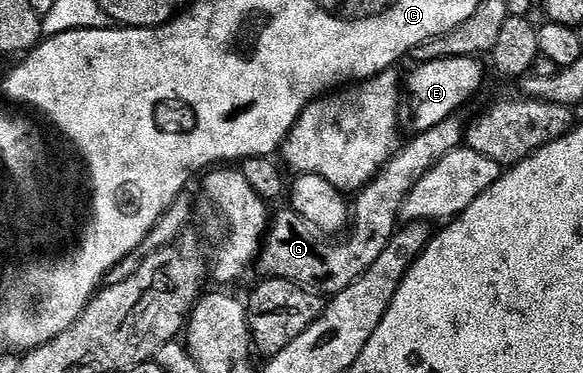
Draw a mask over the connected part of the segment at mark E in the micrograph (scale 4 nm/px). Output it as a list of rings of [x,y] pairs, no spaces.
[[[456,56],[455,58],[441,58],[431,62],[421,63],[410,75],[404,78],[404,94],[408,99],[408,118],[414,125],[415,131],[436,128],[436,124],[444,124],[444,120],[455,117],[458,109],[466,105],[474,93],[482,86],[486,78],[487,67],[482,67],[481,57],[469,58]]]

